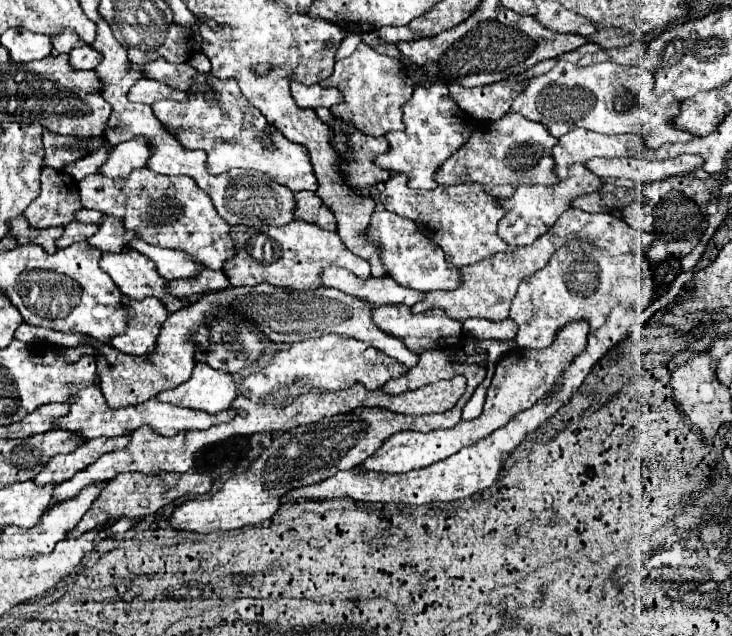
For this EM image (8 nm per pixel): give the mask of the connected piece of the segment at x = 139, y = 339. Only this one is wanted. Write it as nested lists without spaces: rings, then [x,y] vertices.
[[[121,294],[121,304],[129,312],[127,326],[123,334],[109,340],[109,346],[131,356],[145,356],[153,352],[161,324],[167,320],[167,308],[157,298],[149,296],[145,300],[135,300]]]

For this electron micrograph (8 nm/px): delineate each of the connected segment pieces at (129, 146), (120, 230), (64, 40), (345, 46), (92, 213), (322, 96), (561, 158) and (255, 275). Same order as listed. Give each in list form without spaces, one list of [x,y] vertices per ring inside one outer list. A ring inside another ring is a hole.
[[[133,138],[129,142],[111,146],[111,150],[107,152],[107,160],[101,164],[99,172],[109,178],[127,176],[133,168],[143,168],[147,158],[149,158],[149,146],[145,144],[145,140]]]
[[[103,216],[103,222],[99,224],[99,232],[95,236],[91,236],[89,244],[99,248],[99,250],[109,250],[115,252],[117,248],[127,248],[125,244],[135,238],[133,234],[127,234],[127,230],[123,228],[121,220],[117,220],[115,216]]]
[[[63,32],[61,36],[55,36],[51,40],[53,40],[53,52],[51,54],[63,54],[63,52],[69,52],[69,48],[83,46],[83,42],[77,36],[73,36],[73,32]]]
[[[347,34],[347,38],[341,42],[341,48],[337,50],[337,60],[345,58],[345,56],[351,56],[351,52],[357,48],[359,42],[361,42],[361,36],[357,36],[357,34]]]
[[[81,208],[81,210],[77,210],[75,212],[75,220],[77,222],[93,222],[93,224],[99,224],[101,222],[101,212],[97,212],[97,210],[85,210],[85,208]]]
[[[295,80],[291,84],[291,94],[299,108],[311,108],[311,110],[323,108],[323,106],[331,108],[341,100],[341,92],[337,88],[321,88],[319,84],[307,86]]]
[[[575,128],[559,138],[553,146],[551,156],[555,160],[553,172],[561,180],[567,176],[567,168],[571,164],[581,164],[595,156],[627,156],[629,150],[645,150],[647,144],[641,136],[633,134],[619,134],[607,136],[591,130]]]
[[[293,220],[285,226],[265,226],[265,230],[255,230],[255,228],[237,224],[231,228],[231,238],[235,242],[237,256],[229,258],[223,264],[223,272],[229,278],[231,286],[257,286],[261,282],[269,282],[269,284],[285,286],[285,288],[311,290],[321,286],[319,276],[323,268],[327,266],[347,268],[361,278],[371,276],[369,262],[349,252],[349,248],[337,236],[337,232],[323,230],[303,220]]]

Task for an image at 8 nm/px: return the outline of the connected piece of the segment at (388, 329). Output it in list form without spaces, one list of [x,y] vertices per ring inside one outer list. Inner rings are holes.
[[[385,304],[385,306],[373,306],[371,318],[385,334],[399,338],[411,352],[417,352],[417,354],[425,350],[433,350],[433,348],[443,348],[443,340],[445,340],[445,348],[455,346],[461,338],[461,322],[451,320],[441,310],[427,310],[421,314],[411,314],[409,306]]]

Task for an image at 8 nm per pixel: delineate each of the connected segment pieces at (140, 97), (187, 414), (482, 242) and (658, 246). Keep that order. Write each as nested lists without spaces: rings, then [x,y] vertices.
[[[141,78],[131,90],[129,90],[129,100],[131,102],[141,102],[141,104],[153,104],[157,100],[163,98],[175,98],[175,100],[183,100],[185,92],[181,90],[171,90],[169,86],[151,80],[151,78]]]
[[[89,384],[85,388],[79,388],[75,394],[69,396],[67,400],[69,406],[69,414],[61,416],[55,420],[55,428],[63,428],[69,430],[81,438],[99,438],[99,436],[123,436],[123,434],[131,434],[133,430],[149,424],[155,432],[163,434],[163,436],[173,436],[177,432],[183,430],[207,430],[213,424],[221,424],[221,422],[229,422],[237,412],[233,408],[223,410],[219,414],[207,414],[201,410],[193,410],[193,408],[181,408],[181,406],[173,406],[173,404],[163,404],[155,398],[147,400],[145,404],[137,404],[137,406],[125,406],[125,408],[111,408],[105,402],[105,396],[101,394],[101,388],[97,384]]]
[[[393,174],[385,182],[385,190],[381,192],[381,202],[385,210],[395,212],[401,218],[409,218],[433,240],[443,248],[445,254],[451,256],[451,260],[457,266],[465,264],[475,264],[495,252],[507,252],[513,250],[515,246],[505,244],[499,234],[497,234],[497,224],[503,218],[505,210],[491,198],[489,194],[483,192],[481,186],[473,182],[459,182],[459,184],[439,184],[433,190],[425,192],[413,192],[407,188],[407,180],[401,174]]]
[[[685,174],[685,176],[671,176],[661,182],[651,182],[641,188],[641,200],[625,206],[621,210],[623,220],[631,228],[639,228],[645,232],[653,232],[655,240],[647,250],[649,264],[669,262],[671,258],[683,258],[695,250],[701,242],[707,226],[709,226],[709,204],[715,200],[713,190],[699,178]]]

